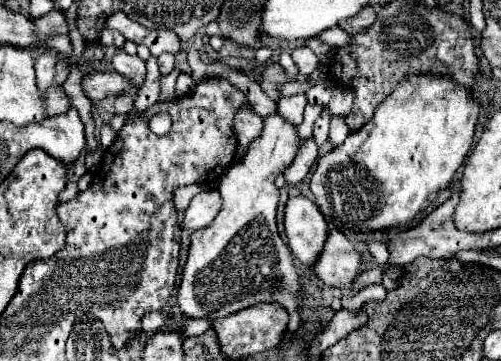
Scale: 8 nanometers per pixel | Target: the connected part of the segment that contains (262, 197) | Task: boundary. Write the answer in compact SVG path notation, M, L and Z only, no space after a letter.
M271 114L263 118L263 134L261 138L251 142L241 164L231 164L227 168L219 184L219 192L223 200L221 212L209 226L191 234L187 264L183 268L183 280L177 290L179 308L187 318L207 318L213 322L217 318L225 318L229 314L235 314L243 308L249 308L261 302L277 302L289 312L289 336L295 336L297 330L301 328L303 324L303 318L299 314L299 308L303 306L301 282L293 266L289 246L277 234L275 212L277 212L279 190L273 184L275 178L293 162L293 158L299 152L299 146L301 146L301 140L297 136L297 128L291 122L283 120L279 114Z

